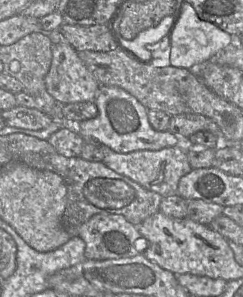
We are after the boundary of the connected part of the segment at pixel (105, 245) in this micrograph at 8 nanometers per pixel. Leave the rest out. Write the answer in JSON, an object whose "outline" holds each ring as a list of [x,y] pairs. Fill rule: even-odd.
{"outline":[[[96,214],[79,229],[78,237],[85,242],[85,257],[90,260],[107,260],[143,255],[148,241],[138,228],[120,214]]]}

